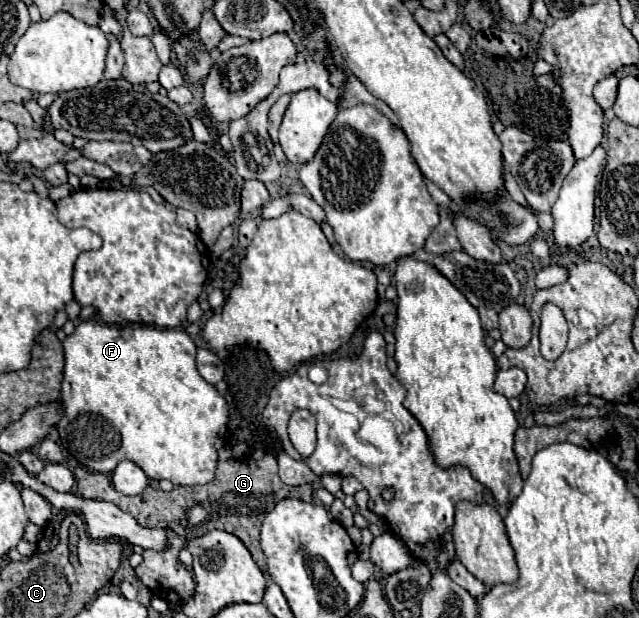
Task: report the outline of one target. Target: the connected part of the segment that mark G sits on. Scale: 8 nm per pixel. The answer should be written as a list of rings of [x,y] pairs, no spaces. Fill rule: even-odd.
[[[265,455],[259,461],[237,461],[237,459],[231,459],[225,463],[221,461],[217,465],[215,479],[205,483],[205,485],[193,485],[193,487],[177,485],[169,493],[161,491],[161,489],[147,487],[143,493],[133,495],[133,497],[119,493],[107,481],[107,475],[103,475],[103,473],[87,471],[83,467],[77,467],[73,473],[77,477],[77,489],[79,489],[81,497],[111,501],[119,509],[125,509],[127,513],[133,511],[133,517],[135,517],[135,521],[139,521],[139,525],[159,527],[163,523],[185,539],[201,537],[203,533],[213,531],[213,529],[221,529],[221,531],[227,531],[227,533],[241,537],[241,541],[245,543],[245,547],[249,549],[251,557],[255,559],[255,563],[259,565],[259,569],[263,573],[267,569],[267,559],[265,559],[265,553],[261,549],[259,527],[263,523],[265,513],[275,507],[273,503],[287,499],[287,497],[295,497],[301,501],[313,499],[313,487],[311,485],[289,487],[279,479],[277,459],[273,455]]]

